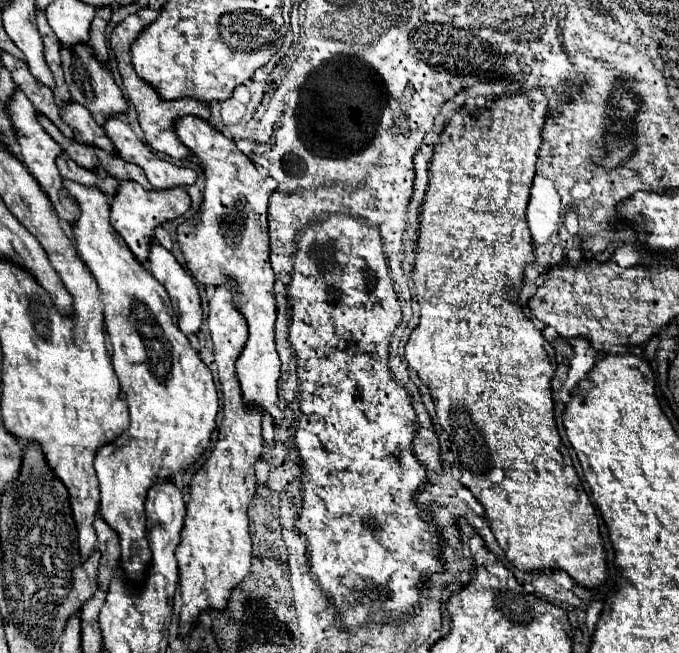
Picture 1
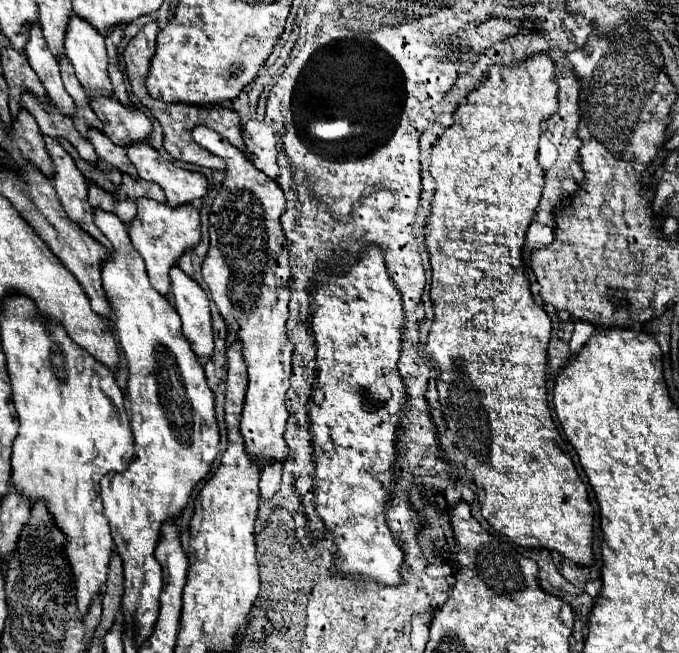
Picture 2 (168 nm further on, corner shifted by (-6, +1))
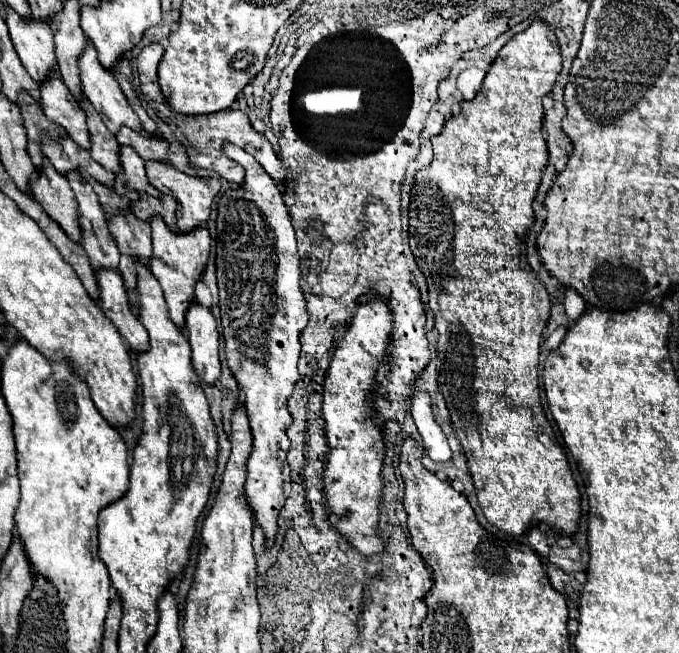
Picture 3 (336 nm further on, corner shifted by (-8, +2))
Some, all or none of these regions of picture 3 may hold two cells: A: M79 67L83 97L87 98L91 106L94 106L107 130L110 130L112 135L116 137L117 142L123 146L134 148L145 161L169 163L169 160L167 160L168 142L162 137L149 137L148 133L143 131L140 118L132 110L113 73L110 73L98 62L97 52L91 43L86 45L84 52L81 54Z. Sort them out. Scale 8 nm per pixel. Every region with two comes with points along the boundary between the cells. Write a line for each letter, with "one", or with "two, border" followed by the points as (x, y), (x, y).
A: two, border (142, 131), (136, 132), (131, 128), (123, 126), (116, 136)

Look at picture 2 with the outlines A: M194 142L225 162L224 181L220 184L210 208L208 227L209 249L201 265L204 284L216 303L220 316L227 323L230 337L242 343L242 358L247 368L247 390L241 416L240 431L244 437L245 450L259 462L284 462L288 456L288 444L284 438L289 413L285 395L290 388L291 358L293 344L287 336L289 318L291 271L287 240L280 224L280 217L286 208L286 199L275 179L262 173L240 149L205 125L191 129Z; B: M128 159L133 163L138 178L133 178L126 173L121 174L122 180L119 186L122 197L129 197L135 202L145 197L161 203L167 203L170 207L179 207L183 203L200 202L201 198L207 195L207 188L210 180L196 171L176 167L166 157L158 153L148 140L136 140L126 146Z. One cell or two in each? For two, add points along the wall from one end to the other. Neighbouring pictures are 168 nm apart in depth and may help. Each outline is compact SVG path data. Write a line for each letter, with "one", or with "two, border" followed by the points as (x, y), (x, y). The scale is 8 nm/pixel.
A: one
B: two, border (138, 178), (155, 182), (162, 189), (167, 202)

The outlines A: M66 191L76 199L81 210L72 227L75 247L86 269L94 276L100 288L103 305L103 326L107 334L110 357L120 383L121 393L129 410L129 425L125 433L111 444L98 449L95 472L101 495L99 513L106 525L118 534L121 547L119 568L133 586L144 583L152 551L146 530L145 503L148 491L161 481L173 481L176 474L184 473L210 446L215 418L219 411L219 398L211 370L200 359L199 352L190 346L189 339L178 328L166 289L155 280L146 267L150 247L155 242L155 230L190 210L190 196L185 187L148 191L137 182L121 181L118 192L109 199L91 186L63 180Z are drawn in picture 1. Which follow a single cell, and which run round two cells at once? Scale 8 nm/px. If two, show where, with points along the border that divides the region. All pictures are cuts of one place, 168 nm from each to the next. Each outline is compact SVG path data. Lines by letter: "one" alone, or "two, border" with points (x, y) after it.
A: two, border (110, 200), (109, 223), (111, 227), (125, 242), (131, 254), (138, 261), (145, 264)

